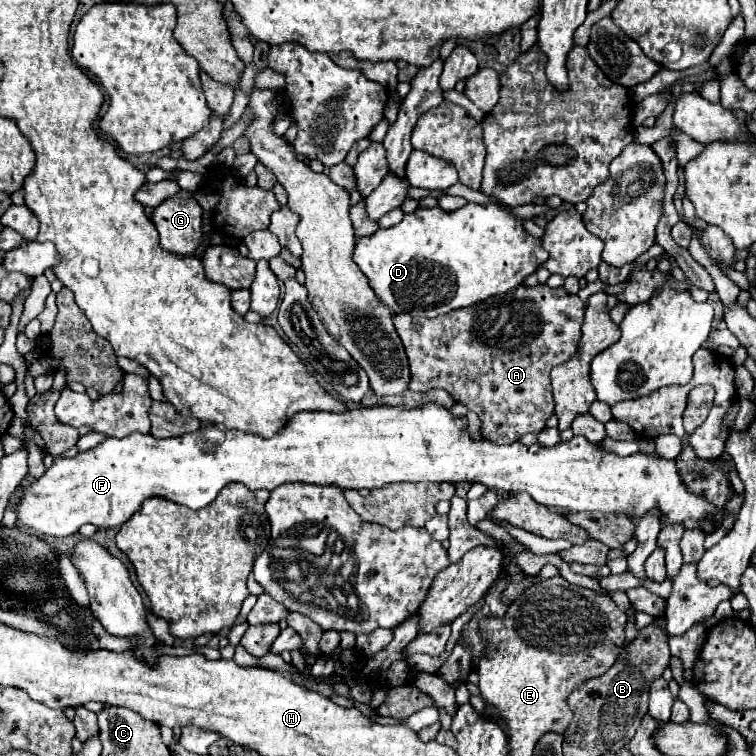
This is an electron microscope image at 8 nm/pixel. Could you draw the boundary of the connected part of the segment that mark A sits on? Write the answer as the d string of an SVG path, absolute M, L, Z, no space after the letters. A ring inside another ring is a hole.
M519 286L505 296L493 296L489 300L477 302L469 308L459 308L449 312L445 318L421 318L415 320L405 314L395 314L395 328L403 340L411 382L409 390L427 392L433 388L447 390L457 402L465 404L469 410L477 412L481 418L481 434L495 444L513 444L527 432L537 432L545 428L545 420L553 414L553 396L549 372L553 366L563 364L575 354L577 340L581 336L585 304L575 296L565 292L565 288L543 286Z

